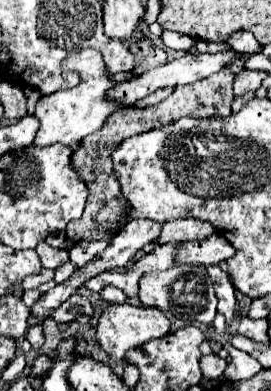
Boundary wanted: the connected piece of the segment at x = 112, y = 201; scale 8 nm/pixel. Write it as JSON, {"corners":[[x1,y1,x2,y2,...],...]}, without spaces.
{"corners":[[221,70,221,72,217,72,217,74,213,74,205,80,175,88,173,94,167,100,163,100,155,106,149,106,149,108,137,108,137,106,117,108,105,120,103,128,99,132,95,132,95,136,87,136,87,140,83,140,83,144,79,144,79,148,73,150,73,154,71,154,71,166,73,166,75,172,79,172,79,176,87,184,89,198,87,198,83,216,79,220,73,220,71,224,67,224,67,228,65,228,67,242,73,246,81,240,109,238,109,236,117,234,119,228,123,228,123,220,127,220,127,216,131,212,131,204,121,194,121,186,119,186,119,180,115,178,113,160,111,160,111,152,123,140,127,140,129,136,153,130,157,126,171,124,171,122,185,118,185,116,225,118,225,116,231,114,231,102,233,102,233,74,227,72,227,70]]}

